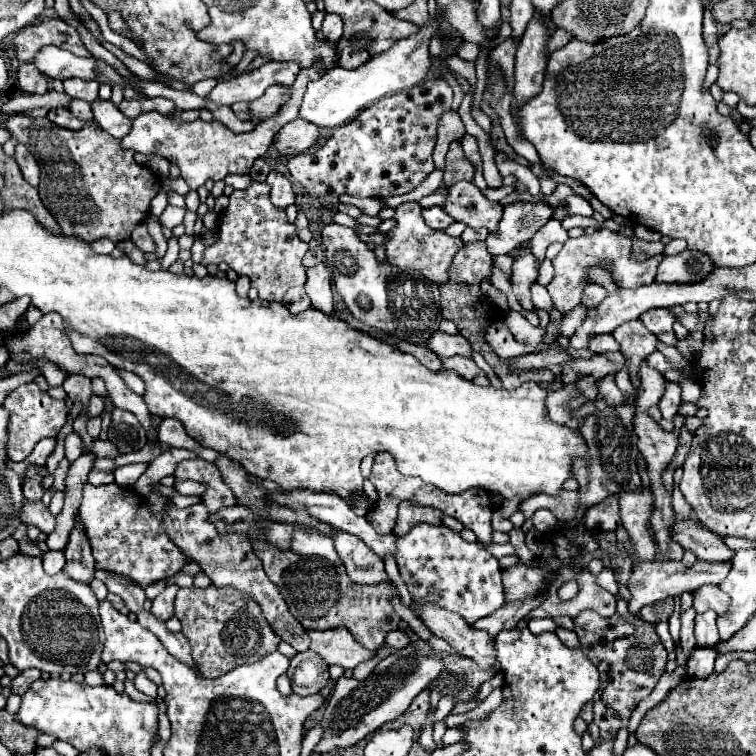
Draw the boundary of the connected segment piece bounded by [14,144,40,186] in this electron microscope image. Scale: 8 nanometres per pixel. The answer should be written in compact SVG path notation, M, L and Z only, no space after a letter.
M16 144L16 154L14 154L22 174L24 174L24 180L30 184L30 186L38 186L38 178L40 178L40 168L38 168L38 162L34 160L34 156L26 150L26 146L22 144Z

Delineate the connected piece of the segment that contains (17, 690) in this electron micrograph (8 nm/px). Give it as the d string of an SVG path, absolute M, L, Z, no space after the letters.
M28 669L22 672L12 680L11 690L12 693L23 695L30 687L34 680L41 678L41 672L38 669Z

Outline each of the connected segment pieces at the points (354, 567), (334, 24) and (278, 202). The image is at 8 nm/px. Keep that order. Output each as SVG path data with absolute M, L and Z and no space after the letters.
M338 532L334 536L336 540L336 550L338 556L348 572L348 576L358 582L358 570L362 572L362 582L364 584L380 584L380 582L390 582L382 558L374 554L358 536L348 534L348 532Z
M326 14L324 24L322 24L322 32L324 32L326 40L336 44L338 38L342 36L342 20L336 14Z
M272 170L270 174L268 174L268 186L272 188L270 190L270 200L274 202L274 206L278 206L278 208L288 208L290 204L294 204L294 192L292 192L292 184L290 184L290 180L284 176L284 174L280 174L280 172L276 172L276 170Z

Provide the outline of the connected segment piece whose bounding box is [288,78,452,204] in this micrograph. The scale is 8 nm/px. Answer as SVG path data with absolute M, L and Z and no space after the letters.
M428 78L418 86L386 96L368 106L352 122L338 126L316 152L292 156L290 176L318 202L336 204L340 194L356 198L388 198L412 192L432 170L438 120L452 108L452 88L442 78Z

